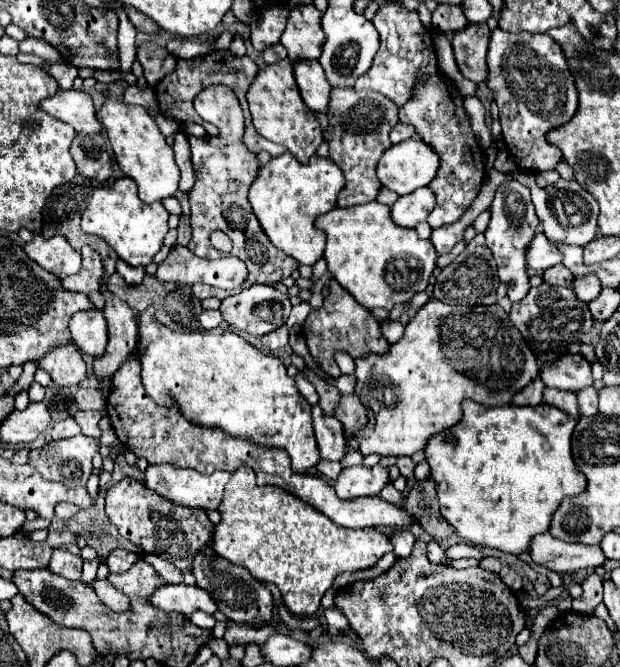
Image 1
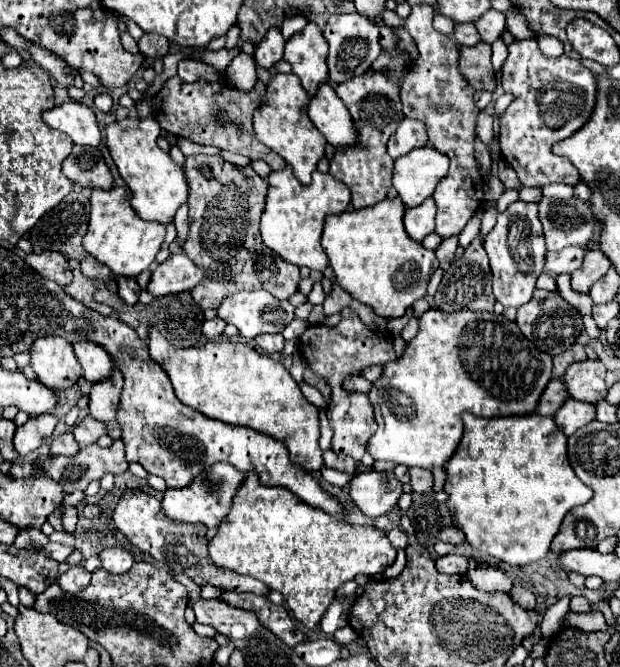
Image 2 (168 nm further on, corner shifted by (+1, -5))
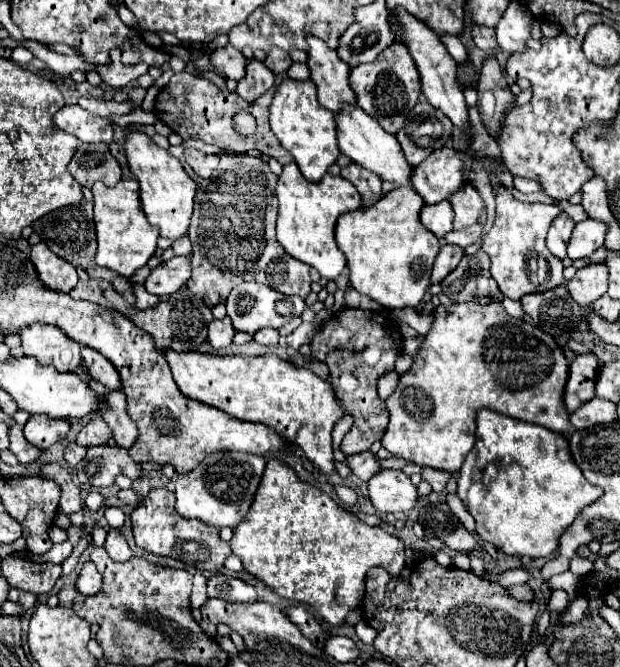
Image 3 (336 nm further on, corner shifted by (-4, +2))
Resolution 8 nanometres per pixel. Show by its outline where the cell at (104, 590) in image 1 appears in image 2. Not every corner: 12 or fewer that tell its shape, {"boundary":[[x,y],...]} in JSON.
{"boundary":[[70,566],[58,576],[64,592],[80,592],[90,584],[84,566]]}

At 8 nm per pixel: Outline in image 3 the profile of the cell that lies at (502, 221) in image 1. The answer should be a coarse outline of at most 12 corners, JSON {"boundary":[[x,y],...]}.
{"boundary":[[497,193],[483,241],[513,301],[563,285],[545,245],[557,205]]}

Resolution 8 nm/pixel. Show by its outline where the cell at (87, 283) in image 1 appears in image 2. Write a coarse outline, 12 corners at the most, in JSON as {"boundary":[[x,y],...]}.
{"boundary":[[70,260],[72,284],[64,288],[74,300],[108,316],[112,308],[98,304],[94,292],[102,280],[90,280],[80,272],[80,262]]}

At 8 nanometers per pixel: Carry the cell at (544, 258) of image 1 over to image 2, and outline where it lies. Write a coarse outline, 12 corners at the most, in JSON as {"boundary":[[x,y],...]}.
{"boundary":[[584,248],[546,254],[544,272],[572,274],[582,266]]}

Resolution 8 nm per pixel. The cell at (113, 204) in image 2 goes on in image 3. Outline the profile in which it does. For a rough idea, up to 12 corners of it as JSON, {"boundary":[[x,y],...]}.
{"boundary":[[135,179],[97,181],[95,261],[131,277],[157,251]]}

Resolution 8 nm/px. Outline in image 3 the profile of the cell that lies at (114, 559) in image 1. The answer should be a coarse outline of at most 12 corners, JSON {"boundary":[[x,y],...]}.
{"boundary":[[107,533],[105,551],[113,561],[125,563],[133,557],[123,533]]}

